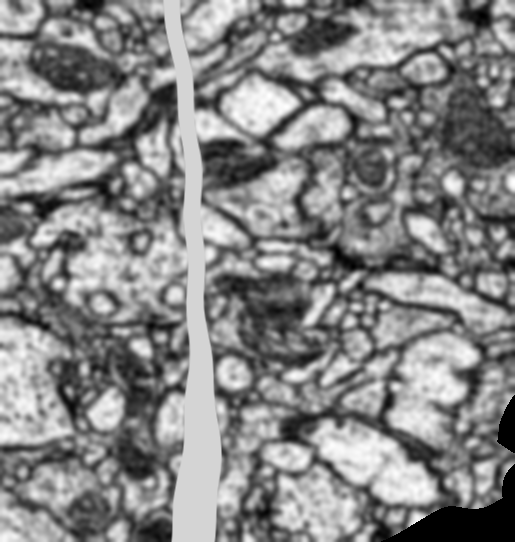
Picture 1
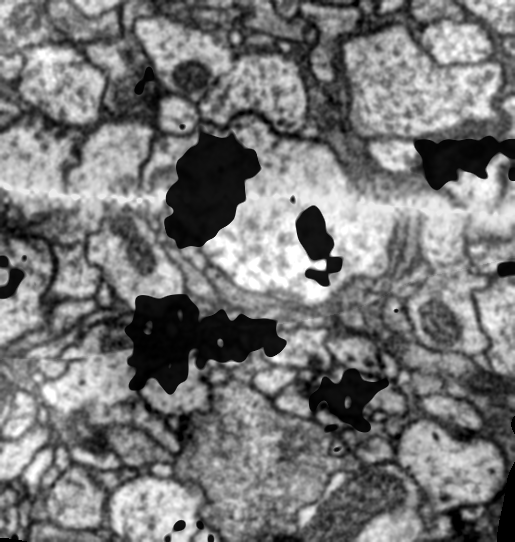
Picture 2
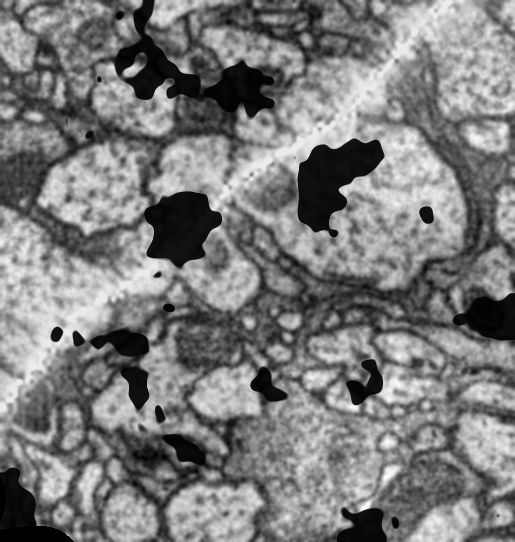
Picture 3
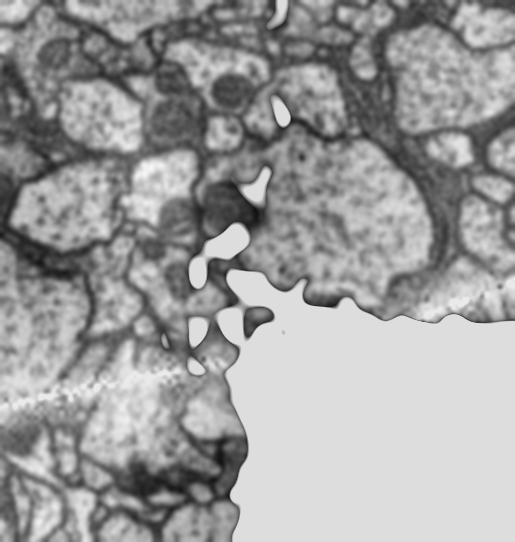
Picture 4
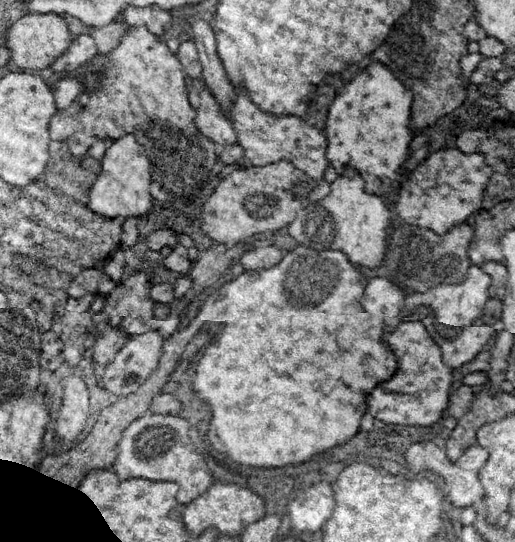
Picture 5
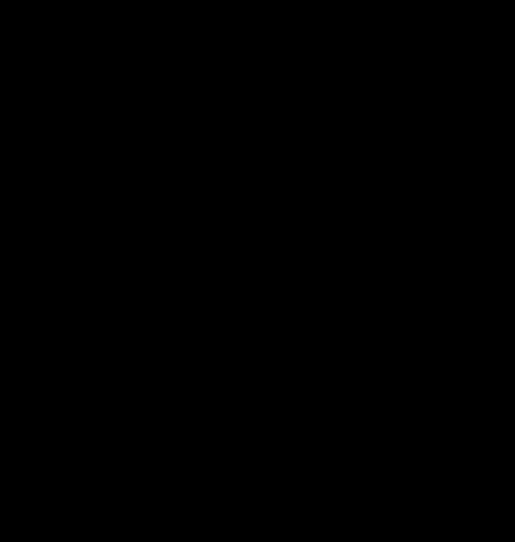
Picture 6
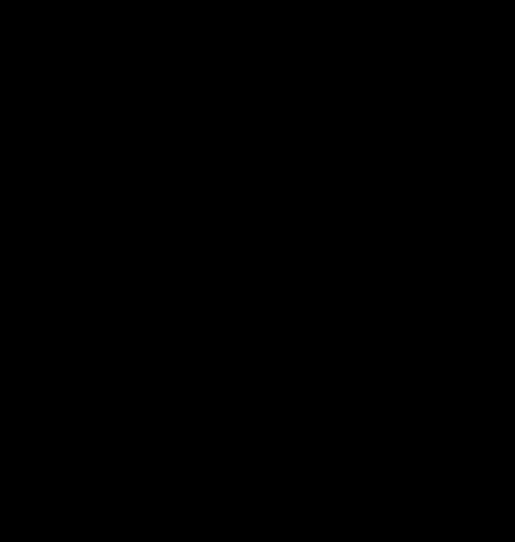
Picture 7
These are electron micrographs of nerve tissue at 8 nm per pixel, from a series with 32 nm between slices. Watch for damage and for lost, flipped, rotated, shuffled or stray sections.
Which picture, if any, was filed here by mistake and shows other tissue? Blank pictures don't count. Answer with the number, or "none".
1

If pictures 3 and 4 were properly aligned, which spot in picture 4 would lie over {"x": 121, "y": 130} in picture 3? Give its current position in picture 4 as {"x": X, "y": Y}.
{"x": 90, "y": 147}

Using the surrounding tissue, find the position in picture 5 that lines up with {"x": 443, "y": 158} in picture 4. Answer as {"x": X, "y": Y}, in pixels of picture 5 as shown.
{"x": 307, "y": 495}

